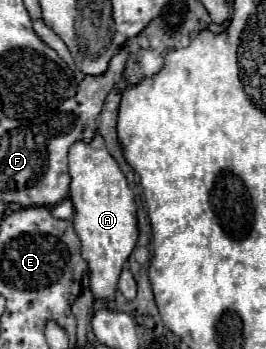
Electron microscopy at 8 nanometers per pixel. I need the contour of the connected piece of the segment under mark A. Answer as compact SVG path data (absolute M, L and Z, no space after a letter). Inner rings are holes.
M98 131L94 133L92 141L76 141L68 151L68 161L74 229L82 241L82 257L88 261L90 289L94 297L114 299L122 265L138 241L134 195L120 165L110 155L104 137Z

